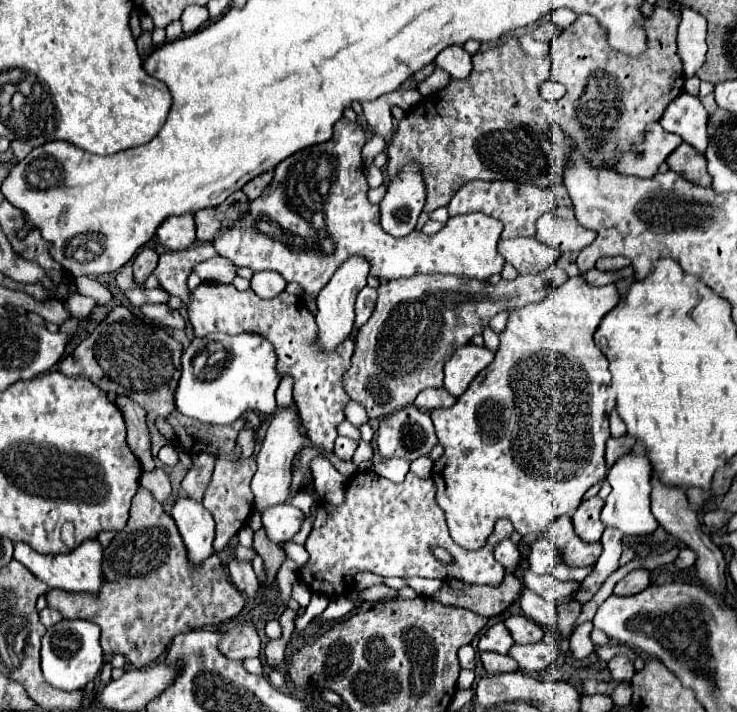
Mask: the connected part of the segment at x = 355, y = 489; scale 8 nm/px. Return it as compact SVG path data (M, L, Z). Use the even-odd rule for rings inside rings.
M375 471L357 473L349 479L347 497L341 507L319 503L313 531L305 541L309 561L299 569L299 581L313 593L321 593L329 599L351 591L355 575L363 571L381 577L455 577L465 583L499 585L505 569L495 561L493 551L497 543L509 539L511 533L511 521L499 519L487 545L477 551L467 551L449 537L445 515L435 503L433 479L419 479L409 471L403 483L393 483ZM435 547L445 547L453 563L439 563L433 553Z

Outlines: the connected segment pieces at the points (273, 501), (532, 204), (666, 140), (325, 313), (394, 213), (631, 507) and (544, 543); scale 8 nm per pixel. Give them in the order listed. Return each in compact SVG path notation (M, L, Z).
M293 401L293 405L289 407L277 407L275 415L271 417L271 425L267 429L267 435L263 439L263 445L257 453L257 473L251 481L251 489L255 495L255 509L259 513L263 513L267 507L277 505L277 503L285 503L289 497L289 485L291 485L291 461L295 457L295 453L299 451L299 447L311 447L313 445L309 439L305 439L299 431L299 411L297 411L297 403Z
M471 181L467 183L463 189L459 189L455 193L455 197L451 199L449 207L449 215L463 215L463 213L473 213L473 211L481 211L489 217L495 217L503 223L503 239L511 239L511 237L531 237L535 235L535 223L537 219L555 209L555 195L549 189L541 189L529 183L515 183L515 181Z
M651 123L645 129L645 141L635 145L627 157L627 175L653 177L659 165L683 143L675 133L665 131L659 123Z
M349 257L331 277L331 281L319 291L317 295L317 341L315 347L321 353L331 353L335 351L353 331L353 305L355 305L355 297L357 293L367 285L367 273L369 273L369 265L363 257Z
M415 165L403 167L399 179L389 181L387 195L381 201L381 227L389 235L409 235L423 211L425 185Z
M623 455L607 473L607 481L611 483L613 491L605 499L601 509L601 523L605 527L615 527L621 533L653 533L659 523L651 513L651 463L643 455Z
M539 539L533 543L533 551L531 551L529 559L533 559L533 573L537 573L537 575L549 573L559 581L569 581L569 579L583 581L591 571L591 567L581 567L581 569L567 567L563 563L559 551L553 549L547 539Z

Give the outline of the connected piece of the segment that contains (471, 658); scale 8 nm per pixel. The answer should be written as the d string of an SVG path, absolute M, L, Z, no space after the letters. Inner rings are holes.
M463 645L459 649L459 661L461 661L461 667L465 667L465 669L475 667L475 651L473 651L471 645Z

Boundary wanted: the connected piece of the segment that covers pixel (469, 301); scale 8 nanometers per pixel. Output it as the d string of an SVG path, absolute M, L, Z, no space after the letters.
M553 265L537 275L519 275L513 281L499 281L499 285L481 283L477 279L461 279L453 275L415 275L409 279L387 281L381 285L379 299L371 319L357 331L355 353L351 359L351 369L345 373L345 391L357 403L361 403L369 419L381 419L393 411L403 409L413 403L417 393L427 387L443 387L443 365L453 355L453 351L469 343L473 335L481 333L489 319L503 309L517 309L521 305L541 301L549 291L561 287L567 281L567 273Z

